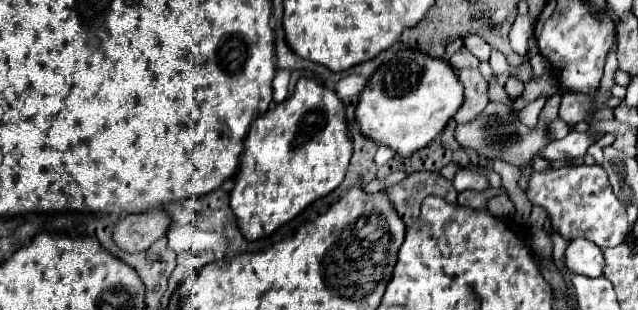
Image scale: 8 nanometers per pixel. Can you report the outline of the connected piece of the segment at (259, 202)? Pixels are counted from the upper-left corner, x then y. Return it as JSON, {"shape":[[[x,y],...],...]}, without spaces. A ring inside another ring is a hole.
{"shape":[[[301,78],[295,94],[259,116],[247,132],[241,166],[229,194],[243,238],[255,242],[271,236],[311,202],[333,192],[343,182],[351,154],[343,102],[333,90]]]}

